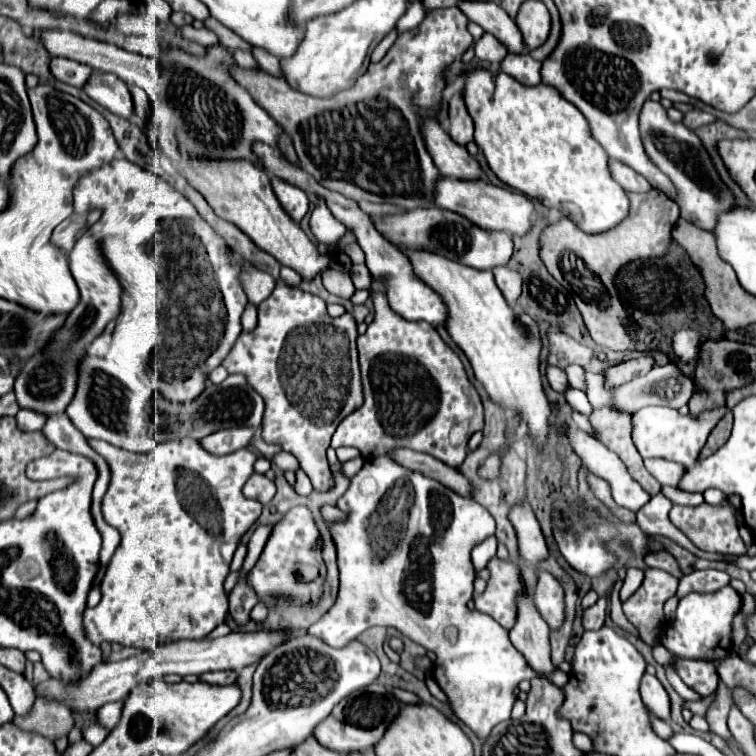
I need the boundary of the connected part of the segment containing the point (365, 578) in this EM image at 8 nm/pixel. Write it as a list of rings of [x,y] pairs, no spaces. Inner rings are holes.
[[[388,456],[366,460],[362,470],[350,480],[348,492],[338,500],[338,508],[348,514],[348,520],[344,524],[328,524],[328,526],[332,530],[332,538],[338,550],[340,592],[336,604],[316,624],[308,628],[308,634],[324,640],[332,648],[344,648],[348,642],[358,638],[370,626],[398,628],[404,636],[412,638],[414,642],[422,644],[426,650],[432,650],[438,656],[438,668],[434,668],[434,678],[440,684],[440,688],[446,692],[450,700],[450,708],[466,726],[472,728],[472,732],[480,740],[486,740],[496,724],[510,720],[512,706],[518,700],[518,694],[514,692],[518,690],[518,684],[534,676],[534,670],[526,664],[524,656],[508,640],[508,632],[488,614],[466,608],[474,592],[472,586],[474,566],[470,560],[470,550],[474,548],[474,544],[494,534],[496,526],[492,514],[478,502],[464,500],[462,496],[448,490],[438,480],[428,478],[422,472],[404,468]],[[394,488],[402,490],[402,496],[406,496],[406,500],[402,500],[402,510],[398,512],[396,512],[398,496],[394,496],[394,502],[388,504],[388,500],[392,498],[390,494],[394,494],[392,492]],[[384,498],[386,498],[386,516],[380,516],[380,502]],[[372,540],[380,540],[380,542],[372,546]],[[448,628],[456,630],[456,638],[450,640],[450,636],[446,634]]]

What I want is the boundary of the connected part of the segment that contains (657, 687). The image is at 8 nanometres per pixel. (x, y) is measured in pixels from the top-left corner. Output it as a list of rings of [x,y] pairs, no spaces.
[[[644,674],[642,682],[640,682],[640,694],[642,694],[642,702],[646,704],[646,708],[662,718],[668,720],[670,718],[670,704],[668,704],[668,694],[664,690],[664,686],[660,684],[660,680],[652,674]]]

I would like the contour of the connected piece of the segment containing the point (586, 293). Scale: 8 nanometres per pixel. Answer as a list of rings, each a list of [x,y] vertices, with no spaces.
[[[656,188],[648,194],[628,194],[628,198],[628,218],[608,232],[586,234],[572,220],[562,218],[560,222],[550,224],[540,238],[542,262],[546,264],[548,272],[552,272],[552,276],[572,294],[592,340],[598,346],[604,346],[614,352],[632,350],[636,332],[636,326],[620,300],[616,276],[622,268],[636,260],[662,258],[664,254],[668,254],[672,244],[670,230],[680,218],[678,204]]]

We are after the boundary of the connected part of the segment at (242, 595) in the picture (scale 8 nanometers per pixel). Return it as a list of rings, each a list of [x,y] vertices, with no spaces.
[[[246,576],[230,592],[230,616],[234,618],[236,626],[244,626],[250,620],[250,610],[258,604],[258,596],[244,582]]]

